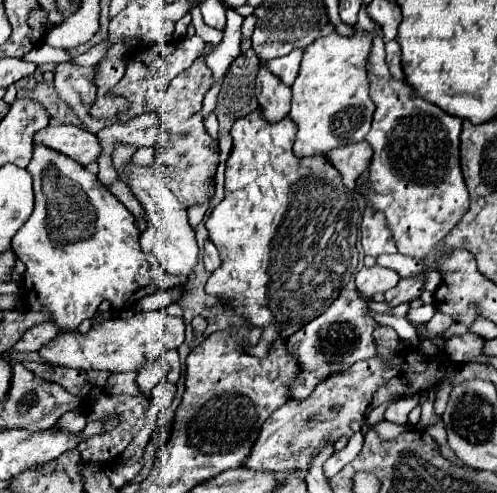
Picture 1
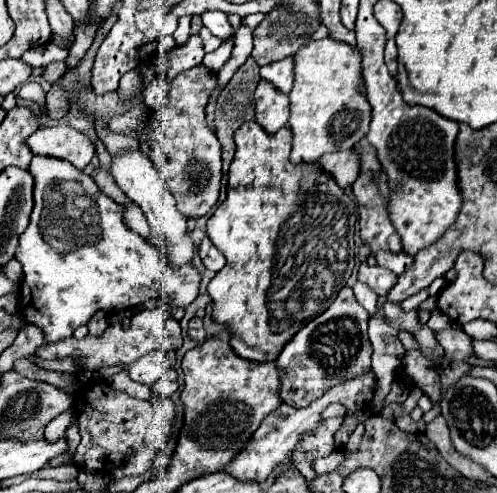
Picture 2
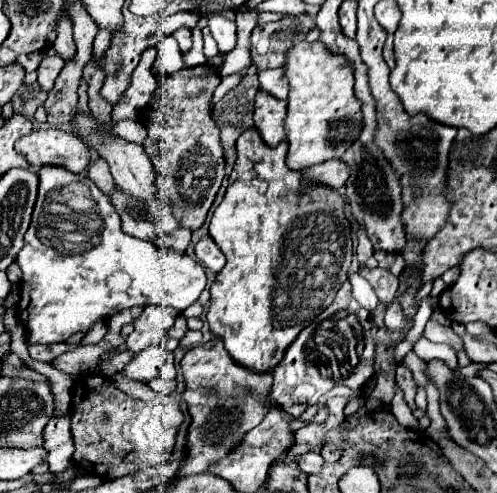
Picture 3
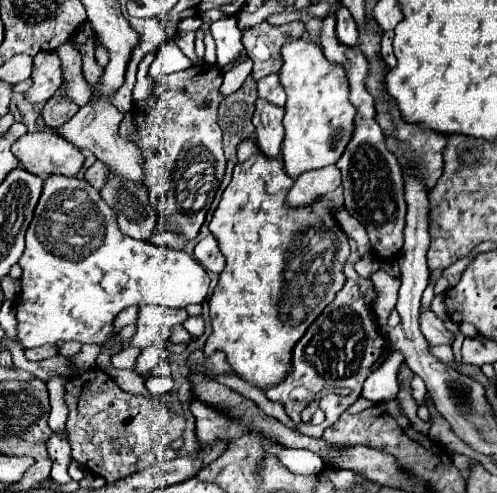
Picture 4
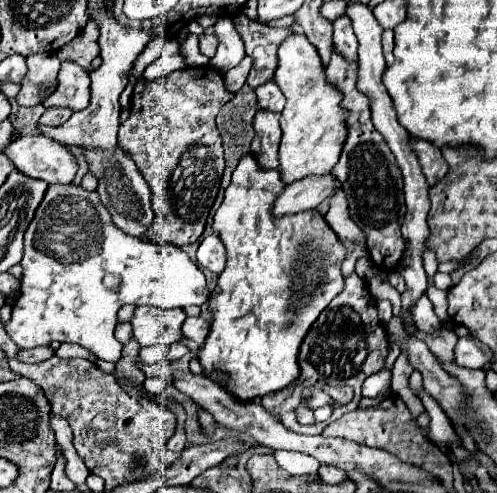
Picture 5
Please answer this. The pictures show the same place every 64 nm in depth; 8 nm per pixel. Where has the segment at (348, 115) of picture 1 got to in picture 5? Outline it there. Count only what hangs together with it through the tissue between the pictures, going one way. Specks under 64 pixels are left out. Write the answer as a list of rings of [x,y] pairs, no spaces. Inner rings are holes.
[[[290,34],[278,48],[278,66],[274,82],[286,96],[286,106],[280,114],[282,140],[278,150],[280,180],[292,184],[306,176],[324,176],[338,162],[346,128],[344,108],[340,108],[340,92],[324,82],[320,56],[304,34]]]

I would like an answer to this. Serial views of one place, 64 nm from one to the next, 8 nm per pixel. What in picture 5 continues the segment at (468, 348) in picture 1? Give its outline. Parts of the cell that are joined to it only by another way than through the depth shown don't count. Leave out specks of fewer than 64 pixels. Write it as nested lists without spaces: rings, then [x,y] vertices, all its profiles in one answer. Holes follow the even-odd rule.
[[[420,296],[412,308],[410,308],[410,316],[416,328],[420,328],[426,334],[436,334],[436,330],[440,328],[440,320],[432,310],[432,302],[428,300],[428,296]]]

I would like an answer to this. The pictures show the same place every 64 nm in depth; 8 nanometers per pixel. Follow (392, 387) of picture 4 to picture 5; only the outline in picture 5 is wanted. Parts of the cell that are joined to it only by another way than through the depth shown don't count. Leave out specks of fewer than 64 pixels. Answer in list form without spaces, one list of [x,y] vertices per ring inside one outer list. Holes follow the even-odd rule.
[[[382,370],[382,372],[376,372],[376,376],[364,380],[364,386],[362,386],[362,396],[364,398],[376,398],[378,394],[386,392],[386,388],[390,386],[390,372],[388,370]]]

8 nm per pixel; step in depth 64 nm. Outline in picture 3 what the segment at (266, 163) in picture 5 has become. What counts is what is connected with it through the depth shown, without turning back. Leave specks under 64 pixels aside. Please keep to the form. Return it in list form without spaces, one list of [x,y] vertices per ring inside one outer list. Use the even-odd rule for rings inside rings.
[[[264,92],[256,94],[256,110],[254,110],[254,128],[260,132],[264,144],[276,148],[286,138],[284,128],[286,102],[272,100],[272,96],[264,96]]]

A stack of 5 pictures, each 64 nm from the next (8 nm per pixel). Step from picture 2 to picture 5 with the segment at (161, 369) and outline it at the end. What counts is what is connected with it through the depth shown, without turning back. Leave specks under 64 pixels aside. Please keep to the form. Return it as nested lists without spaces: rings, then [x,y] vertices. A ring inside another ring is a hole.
[[[146,346],[140,348],[140,358],[144,364],[156,364],[156,362],[164,362],[168,354],[168,346]]]

